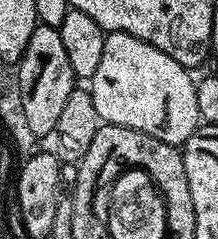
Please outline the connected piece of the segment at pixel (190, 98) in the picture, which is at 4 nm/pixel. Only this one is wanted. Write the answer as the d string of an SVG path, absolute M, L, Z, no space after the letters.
M109 32L97 74L89 81L89 91L100 121L141 130L166 144L182 146L201 127L196 81L191 76L188 69L157 50L157 46L128 32Z

